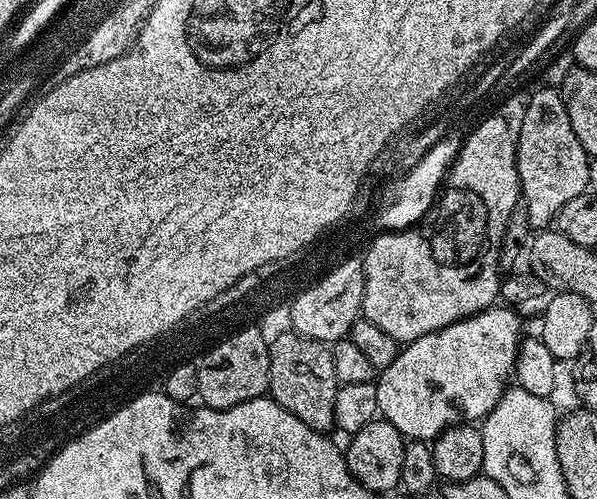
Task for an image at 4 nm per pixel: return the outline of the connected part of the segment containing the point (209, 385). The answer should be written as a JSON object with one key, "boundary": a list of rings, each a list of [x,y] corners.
{"boundary":[[[254,327],[242,336],[234,337],[222,348],[215,350],[204,362],[203,372],[197,375],[198,400],[209,409],[228,409],[246,401],[264,396],[270,390],[269,359],[271,347],[268,338],[263,338],[259,327]]]}

